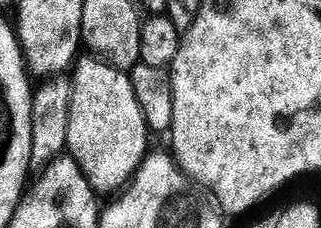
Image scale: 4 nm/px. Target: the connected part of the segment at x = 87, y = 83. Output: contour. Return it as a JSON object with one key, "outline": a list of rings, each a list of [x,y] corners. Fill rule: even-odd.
{"outline":[[[107,64],[95,65],[77,65],[75,67],[66,150],[96,194],[98,192],[115,195],[117,192],[123,191],[135,178],[140,163],[149,153],[148,136],[150,137],[150,129],[143,109],[136,102],[135,90],[132,87],[129,75],[115,70]]]}

